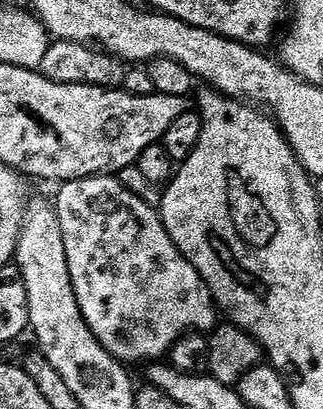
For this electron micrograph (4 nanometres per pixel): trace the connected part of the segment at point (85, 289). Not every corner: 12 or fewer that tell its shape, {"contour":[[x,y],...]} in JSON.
{"contour":[[118,178],[53,199],[83,320],[124,365],[211,333],[162,214]]}

